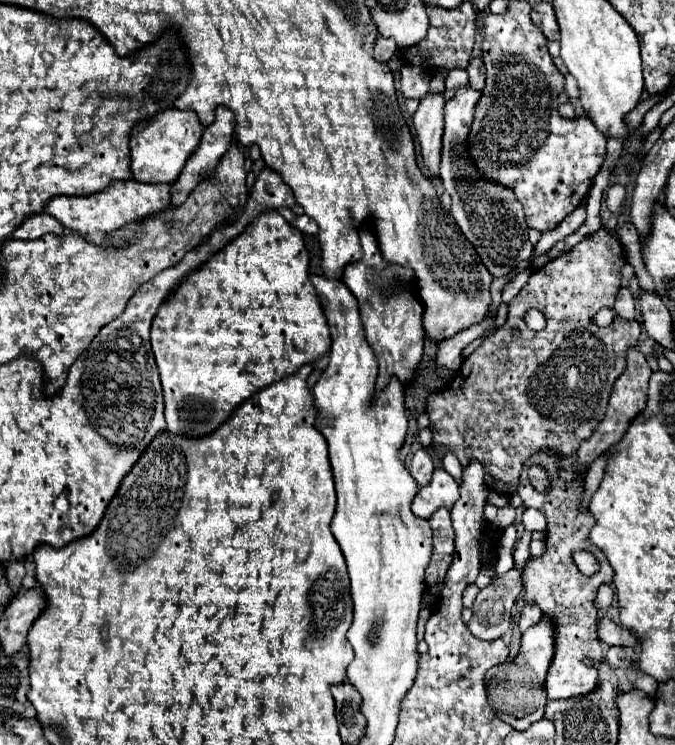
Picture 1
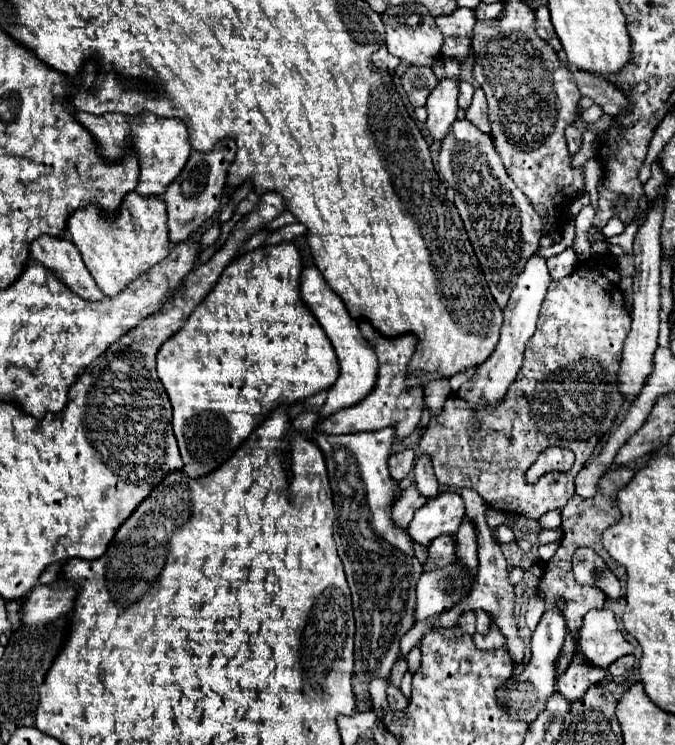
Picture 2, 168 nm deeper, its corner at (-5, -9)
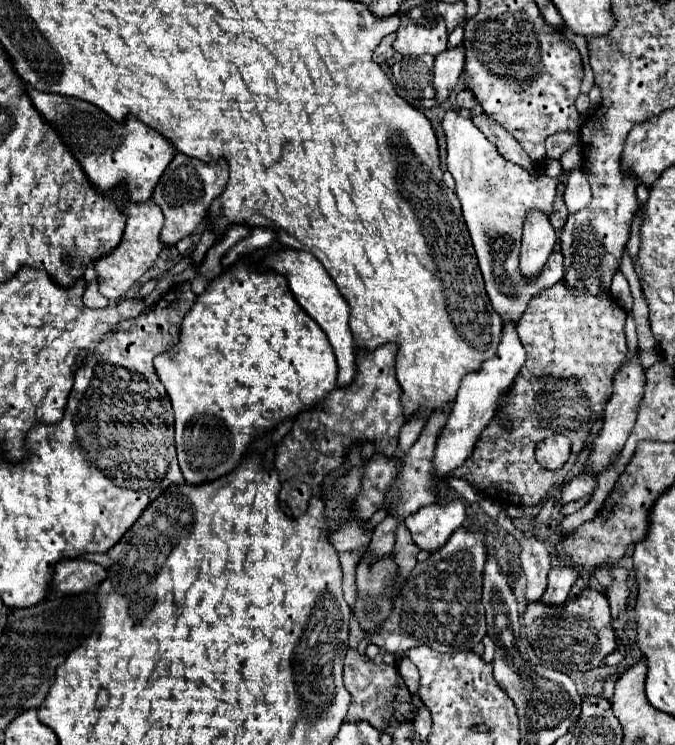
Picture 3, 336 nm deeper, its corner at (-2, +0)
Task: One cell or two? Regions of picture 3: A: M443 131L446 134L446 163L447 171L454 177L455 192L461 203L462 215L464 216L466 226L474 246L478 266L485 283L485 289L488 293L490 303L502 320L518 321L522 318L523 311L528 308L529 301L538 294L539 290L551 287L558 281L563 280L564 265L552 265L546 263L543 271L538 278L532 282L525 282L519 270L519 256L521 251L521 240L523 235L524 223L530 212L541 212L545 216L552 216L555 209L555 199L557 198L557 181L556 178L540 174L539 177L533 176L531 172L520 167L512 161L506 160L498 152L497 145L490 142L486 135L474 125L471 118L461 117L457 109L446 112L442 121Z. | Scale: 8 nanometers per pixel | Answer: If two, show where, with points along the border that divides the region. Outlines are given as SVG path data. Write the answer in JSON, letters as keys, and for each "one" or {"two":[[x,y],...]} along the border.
{"A":"one"}

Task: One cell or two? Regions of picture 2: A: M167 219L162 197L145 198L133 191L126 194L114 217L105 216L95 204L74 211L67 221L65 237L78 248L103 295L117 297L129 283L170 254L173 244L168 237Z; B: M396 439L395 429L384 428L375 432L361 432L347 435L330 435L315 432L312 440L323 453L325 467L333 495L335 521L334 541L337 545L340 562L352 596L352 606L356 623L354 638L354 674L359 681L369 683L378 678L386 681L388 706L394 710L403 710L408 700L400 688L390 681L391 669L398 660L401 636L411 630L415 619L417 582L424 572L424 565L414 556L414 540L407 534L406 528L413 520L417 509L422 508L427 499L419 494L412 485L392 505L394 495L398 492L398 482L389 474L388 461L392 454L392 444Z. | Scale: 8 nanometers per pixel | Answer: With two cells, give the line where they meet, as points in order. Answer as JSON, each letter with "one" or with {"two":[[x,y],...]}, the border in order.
{"A":"one","B":{"two":[[392,505],[390,517],[393,523],[405,529]]}}

